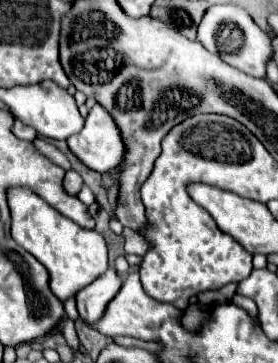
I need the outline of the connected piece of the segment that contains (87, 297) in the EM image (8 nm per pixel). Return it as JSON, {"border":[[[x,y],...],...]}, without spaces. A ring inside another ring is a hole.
{"border":[[[109,268],[101,278],[97,278],[93,284],[81,288],[81,292],[75,294],[75,300],[77,300],[77,310],[79,310],[79,318],[85,322],[85,324],[93,324],[97,322],[107,304],[115,298],[115,294],[119,292],[121,288],[121,276]]]}

